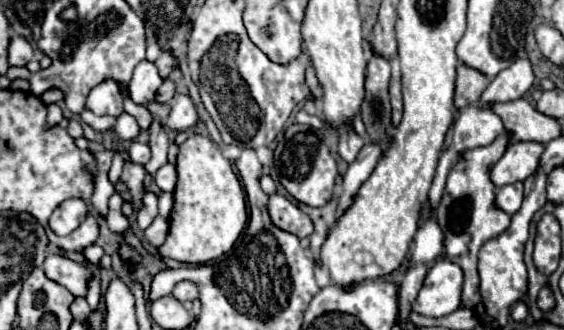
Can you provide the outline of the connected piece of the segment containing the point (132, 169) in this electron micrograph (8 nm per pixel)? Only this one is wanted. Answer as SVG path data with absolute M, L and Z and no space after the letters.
M126 160L126 162L124 162L122 182L130 188L130 194L134 196L134 206L136 206L136 208L140 208L140 206L142 206L142 196L144 196L144 186L142 186L142 180L144 180L144 176L146 176L144 166L134 164L132 160Z

